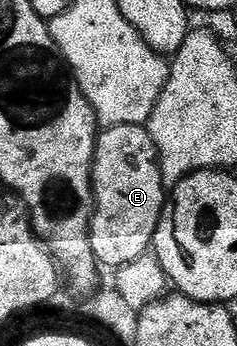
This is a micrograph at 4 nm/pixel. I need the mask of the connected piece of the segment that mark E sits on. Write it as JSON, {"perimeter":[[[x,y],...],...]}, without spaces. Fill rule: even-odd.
{"perimeter":[[[112,125],[96,136],[91,186],[95,189],[91,246],[100,266],[118,271],[148,256],[159,220],[165,215],[165,186],[157,147],[144,126]]]}

